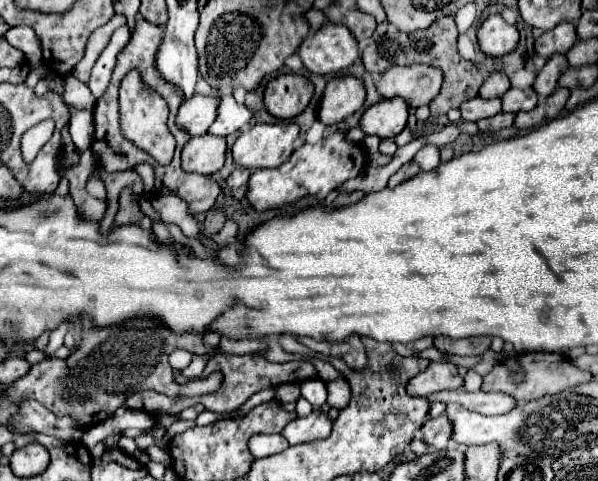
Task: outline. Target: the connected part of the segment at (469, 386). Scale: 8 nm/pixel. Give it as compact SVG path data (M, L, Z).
M469 369L464 378L462 390L466 392L478 391L481 389L482 381L483 378L479 374L474 372L472 369Z

